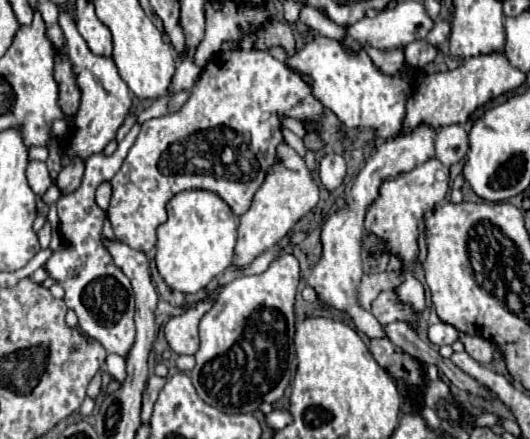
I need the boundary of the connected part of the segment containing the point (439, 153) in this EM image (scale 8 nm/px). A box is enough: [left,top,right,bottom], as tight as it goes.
[435,124,469,166]

